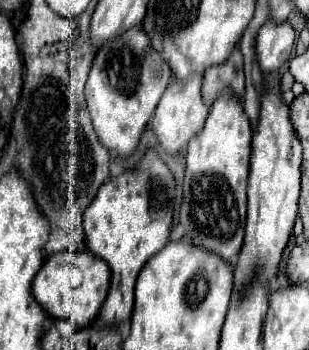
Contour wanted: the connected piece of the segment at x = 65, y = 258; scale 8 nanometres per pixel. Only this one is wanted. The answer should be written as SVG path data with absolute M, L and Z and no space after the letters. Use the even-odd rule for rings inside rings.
M58 252L50 256L36 280L32 282L32 294L38 304L54 318L70 318L76 328L86 328L98 318L102 302L108 296L110 286L110 268L102 258L96 258L92 252Z

